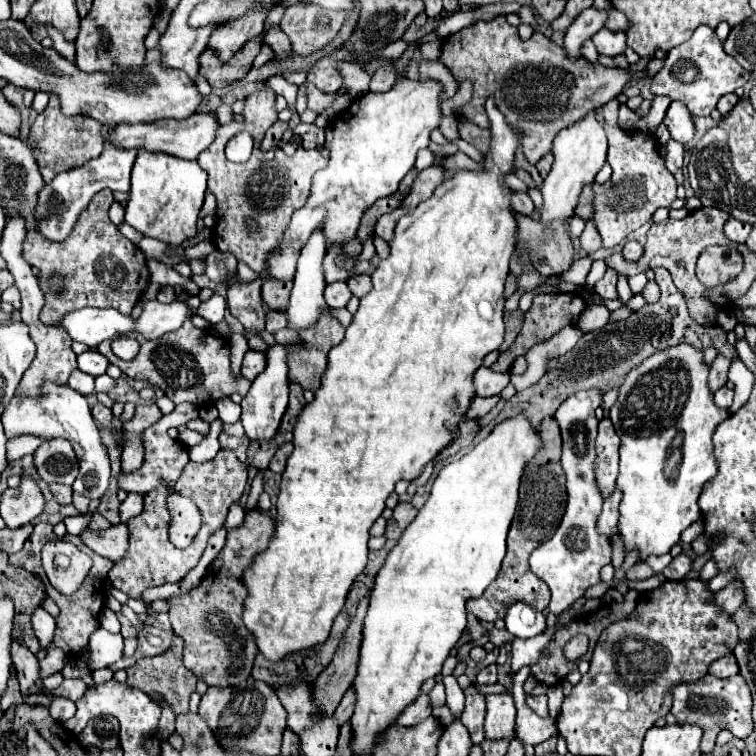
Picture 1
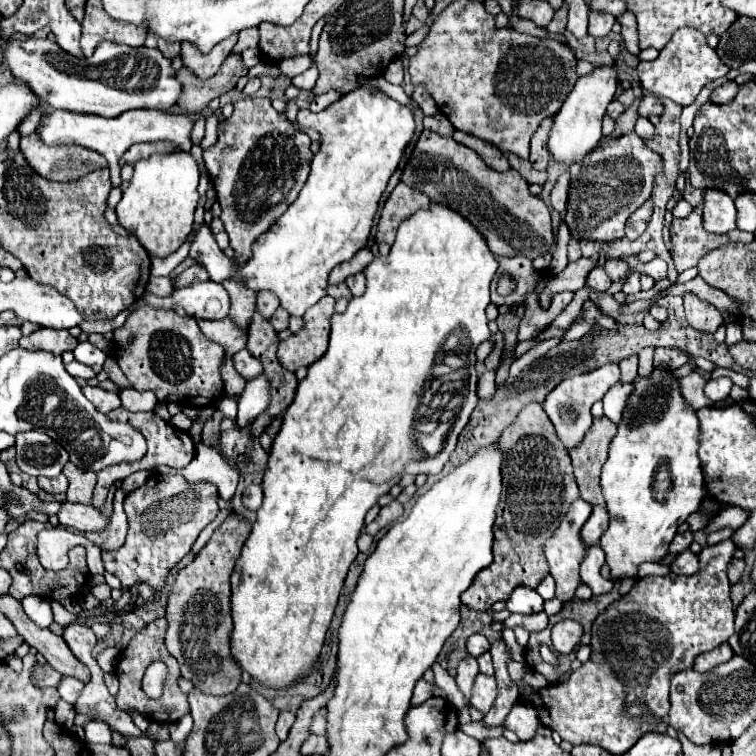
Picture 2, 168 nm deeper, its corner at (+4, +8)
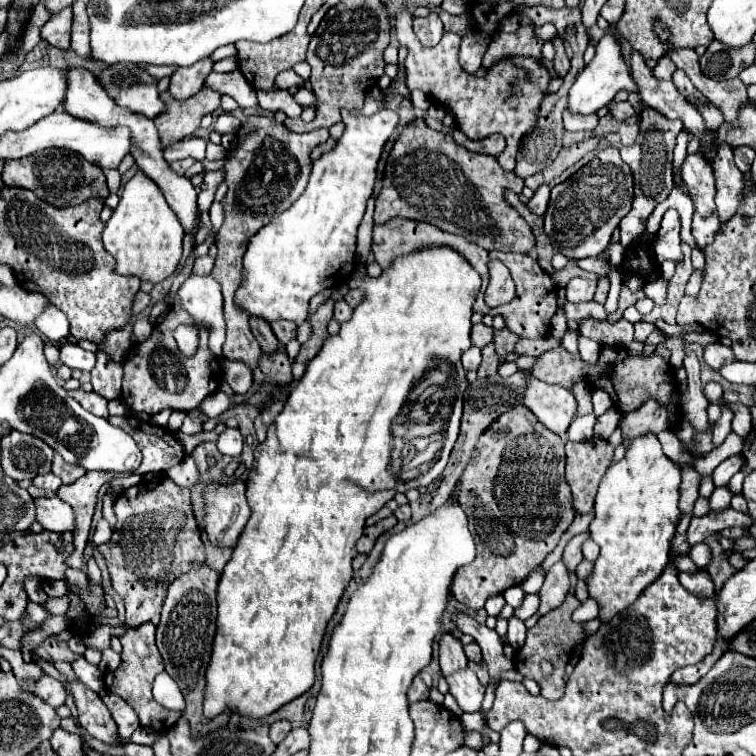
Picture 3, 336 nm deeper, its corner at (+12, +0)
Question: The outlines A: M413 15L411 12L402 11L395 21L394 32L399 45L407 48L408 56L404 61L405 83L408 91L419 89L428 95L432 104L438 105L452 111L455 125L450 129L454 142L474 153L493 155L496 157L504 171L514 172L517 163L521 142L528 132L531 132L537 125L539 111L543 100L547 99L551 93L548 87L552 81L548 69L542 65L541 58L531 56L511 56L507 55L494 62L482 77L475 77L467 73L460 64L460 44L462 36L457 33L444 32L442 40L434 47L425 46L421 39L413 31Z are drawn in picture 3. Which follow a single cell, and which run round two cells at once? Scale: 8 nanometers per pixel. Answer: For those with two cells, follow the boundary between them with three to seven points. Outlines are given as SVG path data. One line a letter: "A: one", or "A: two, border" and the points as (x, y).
A: two, border (454, 127), (472, 139), (498, 133), (504, 140), (504, 148), (497, 158)

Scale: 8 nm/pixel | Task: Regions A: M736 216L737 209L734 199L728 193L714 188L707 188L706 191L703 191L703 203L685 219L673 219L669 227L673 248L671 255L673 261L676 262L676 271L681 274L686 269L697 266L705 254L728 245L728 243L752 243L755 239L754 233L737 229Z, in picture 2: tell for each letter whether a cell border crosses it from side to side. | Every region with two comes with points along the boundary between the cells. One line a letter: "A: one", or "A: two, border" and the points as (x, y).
A: two, border (702, 203), (701, 222), (706, 230), (715, 233), (725, 233), (734, 228), (736, 229)

